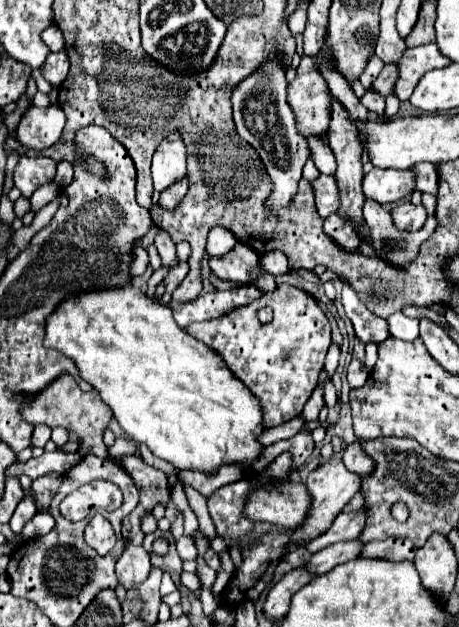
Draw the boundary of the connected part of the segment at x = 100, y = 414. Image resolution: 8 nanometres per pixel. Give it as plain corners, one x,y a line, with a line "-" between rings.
68,375
58,377
56,383
48,385
40,395
32,397
32,399
22,399
22,415
26,421
30,421
32,425
48,425
50,429
54,427
66,427
68,431
75,432
80,437
82,449
78,451
82,457
92,453
96,457
104,457
104,459
112,459
110,453
106,451
106,445
103,441
103,433
112,418
110,408
100,401
98,393
84,393
80,391
80,387
76,385
76,381

